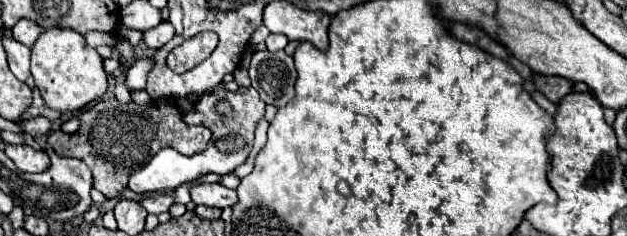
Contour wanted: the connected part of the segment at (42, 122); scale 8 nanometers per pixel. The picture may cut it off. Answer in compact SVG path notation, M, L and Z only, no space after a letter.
M34 117L34 119L28 119L24 123L20 123L20 127L32 135L32 137L38 137L38 135L46 135L50 131L50 121L46 117Z

